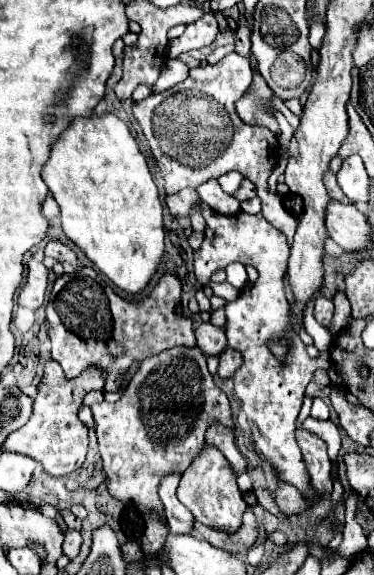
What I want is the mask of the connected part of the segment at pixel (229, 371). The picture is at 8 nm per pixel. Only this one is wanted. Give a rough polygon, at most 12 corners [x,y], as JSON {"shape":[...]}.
{"shape":[[225,349],[219,355],[219,377],[233,377],[241,353]]}

